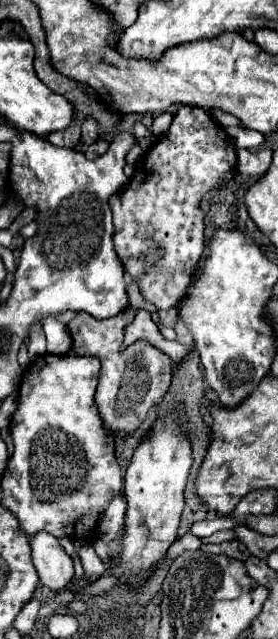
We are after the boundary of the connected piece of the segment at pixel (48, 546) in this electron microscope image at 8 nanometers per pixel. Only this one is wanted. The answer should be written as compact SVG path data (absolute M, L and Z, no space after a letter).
M38 533L32 541L32 561L42 585L52 591L64 591L74 579L72 559L62 549L60 541L50 533Z

